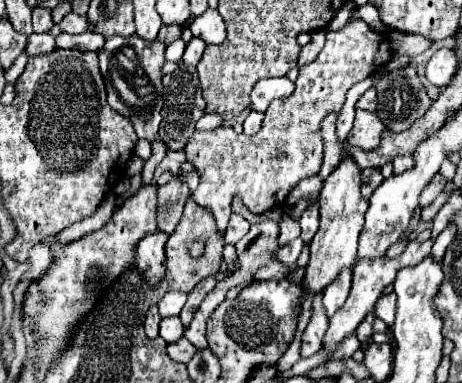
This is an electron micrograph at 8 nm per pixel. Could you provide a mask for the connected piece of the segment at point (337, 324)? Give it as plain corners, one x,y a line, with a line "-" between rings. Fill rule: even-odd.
432,238
426,240
426,242
416,242
416,240
412,240
412,242
406,246
406,250
404,250
400,256
396,256
396,258
382,258
380,262
376,262
376,260
358,260
358,262
356,262
356,268
352,270
352,290
350,290
350,296
348,296
346,304
330,318
330,328
328,328
326,336
324,336
322,352
326,352
328,356
332,356
332,354
336,352
336,348
340,346
340,342
342,342
348,334
356,332
356,328
360,326
360,322
362,322
370,312
374,312
376,300
382,296
382,290
384,290
388,284
394,282
396,272
398,272
402,266
414,266
416,262
420,262
420,258
428,256
432,244
434,244

